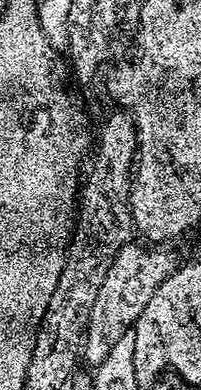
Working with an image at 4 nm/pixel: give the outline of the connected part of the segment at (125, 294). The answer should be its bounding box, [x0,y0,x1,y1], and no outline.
[81,244,180,366]

